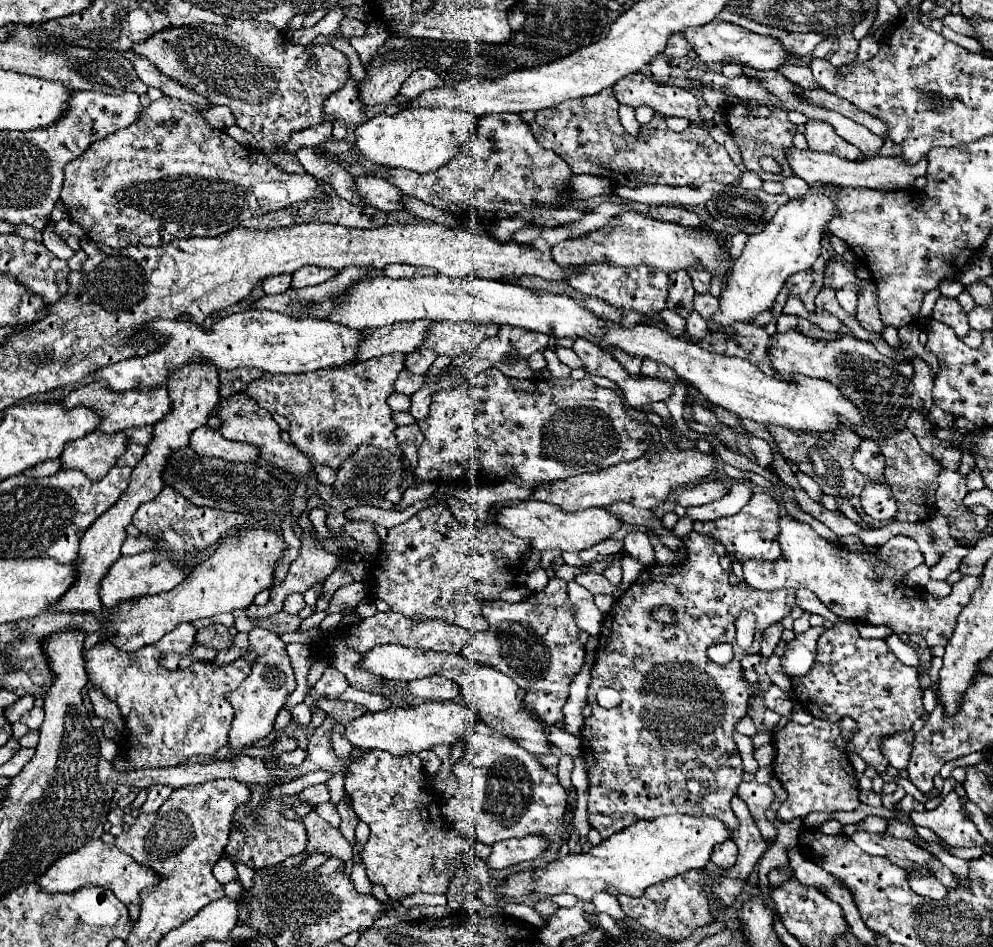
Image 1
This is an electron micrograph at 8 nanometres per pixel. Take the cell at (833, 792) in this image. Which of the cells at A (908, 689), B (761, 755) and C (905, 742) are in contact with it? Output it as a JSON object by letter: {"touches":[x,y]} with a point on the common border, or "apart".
{"A":{"touches":[826,720]},"B":{"touches":[775,753]},"C":"apart"}

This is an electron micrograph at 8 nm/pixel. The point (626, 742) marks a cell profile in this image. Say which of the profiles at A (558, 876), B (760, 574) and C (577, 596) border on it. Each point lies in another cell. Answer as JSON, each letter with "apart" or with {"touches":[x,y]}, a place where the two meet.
{"A":{"touches":[669,814]},"B":{"touches":[771,590]},"C":{"touches":[601,625]}}

